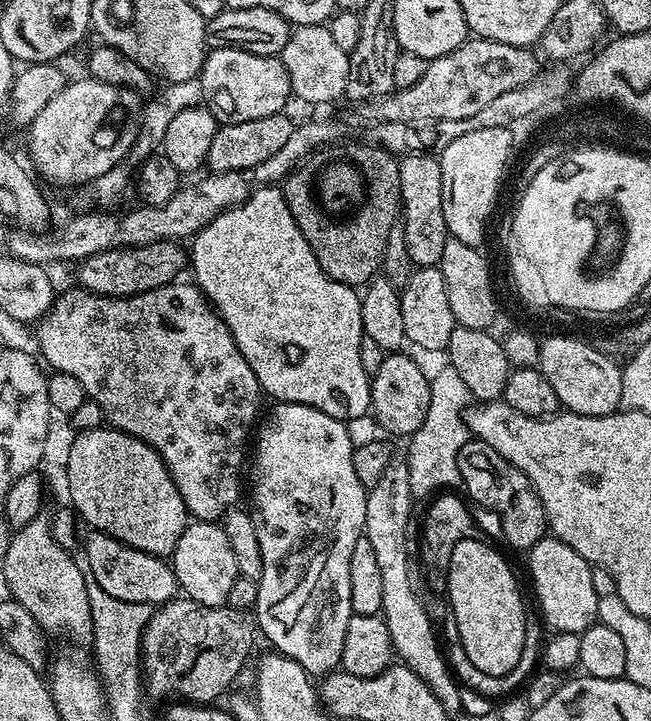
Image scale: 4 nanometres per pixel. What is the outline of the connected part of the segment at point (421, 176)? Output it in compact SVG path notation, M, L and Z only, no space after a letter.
M432 154L405 156L400 160L400 202L402 205L402 223L406 230L406 250L410 250L413 265L430 268L439 265L442 250L450 239L446 218L442 214L442 166Z

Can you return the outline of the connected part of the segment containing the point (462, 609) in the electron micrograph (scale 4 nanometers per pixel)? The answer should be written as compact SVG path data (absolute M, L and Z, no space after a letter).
M483 539L463 540L454 546L448 567L446 599L451 616L458 622L458 634L466 658L482 674L506 676L518 666L524 653L524 600L516 585L516 576L496 548L483 544Z

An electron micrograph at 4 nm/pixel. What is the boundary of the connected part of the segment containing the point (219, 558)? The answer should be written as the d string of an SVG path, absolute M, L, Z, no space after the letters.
M192 522L185 528L178 546L174 546L170 563L179 591L189 600L202 606L222 607L228 603L230 586L234 586L240 575L238 562L234 562L234 550L226 539L223 527L216 522Z

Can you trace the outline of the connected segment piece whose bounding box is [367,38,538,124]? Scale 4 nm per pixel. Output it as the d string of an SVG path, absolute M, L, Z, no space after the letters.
M469 38L450 54L429 60L426 74L414 86L396 88L388 96L378 96L367 105L368 116L376 124L418 122L429 118L470 118L493 98L526 86L538 75L537 53L531 47L515 48L506 42Z

